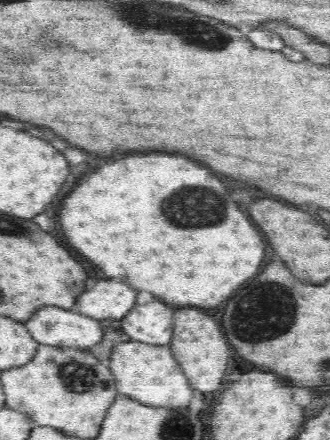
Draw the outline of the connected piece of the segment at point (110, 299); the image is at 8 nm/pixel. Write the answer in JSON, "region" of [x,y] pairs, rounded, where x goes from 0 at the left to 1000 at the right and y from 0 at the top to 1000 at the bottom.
{"region":[[[306,636],[227,682],[224,705],[306,730],[370,725],[415,691],[415,664],[367,636]]]}

